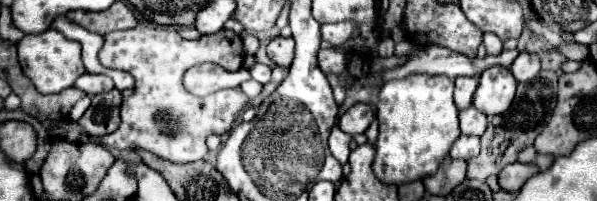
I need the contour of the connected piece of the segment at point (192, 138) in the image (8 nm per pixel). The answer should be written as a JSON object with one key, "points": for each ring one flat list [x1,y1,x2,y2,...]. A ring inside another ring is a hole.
{"points":[[138,25,128,31,108,33,98,57,104,67,126,71,136,79,134,95,123,99,120,107,120,127,106,137,92,139,94,143,110,149,146,149,170,161,202,159,208,153,206,137,210,133,222,135,228,131,248,101,240,87,222,89,208,97,194,97,182,87,182,75,194,65,216,63,230,71,238,71,242,67,242,39,234,31,222,29,214,35,186,41,174,27]]}

